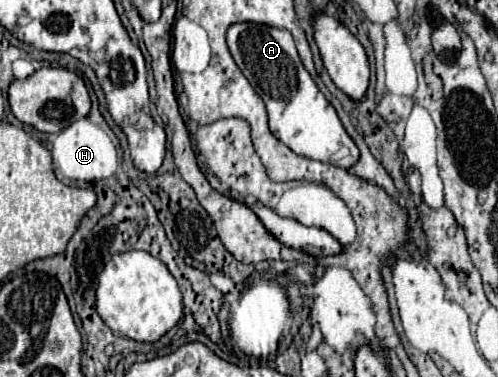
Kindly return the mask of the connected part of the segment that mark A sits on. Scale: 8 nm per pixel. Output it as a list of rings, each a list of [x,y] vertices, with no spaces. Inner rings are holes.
[[[252,22],[232,24],[228,28],[228,48],[242,74],[264,100],[270,118],[270,132],[276,138],[280,138],[296,154],[320,162],[328,162],[332,154],[346,146],[348,160],[344,160],[342,168],[352,168],[358,162],[360,150],[346,134],[334,106],[324,98],[312,76],[300,62],[290,32]]]

